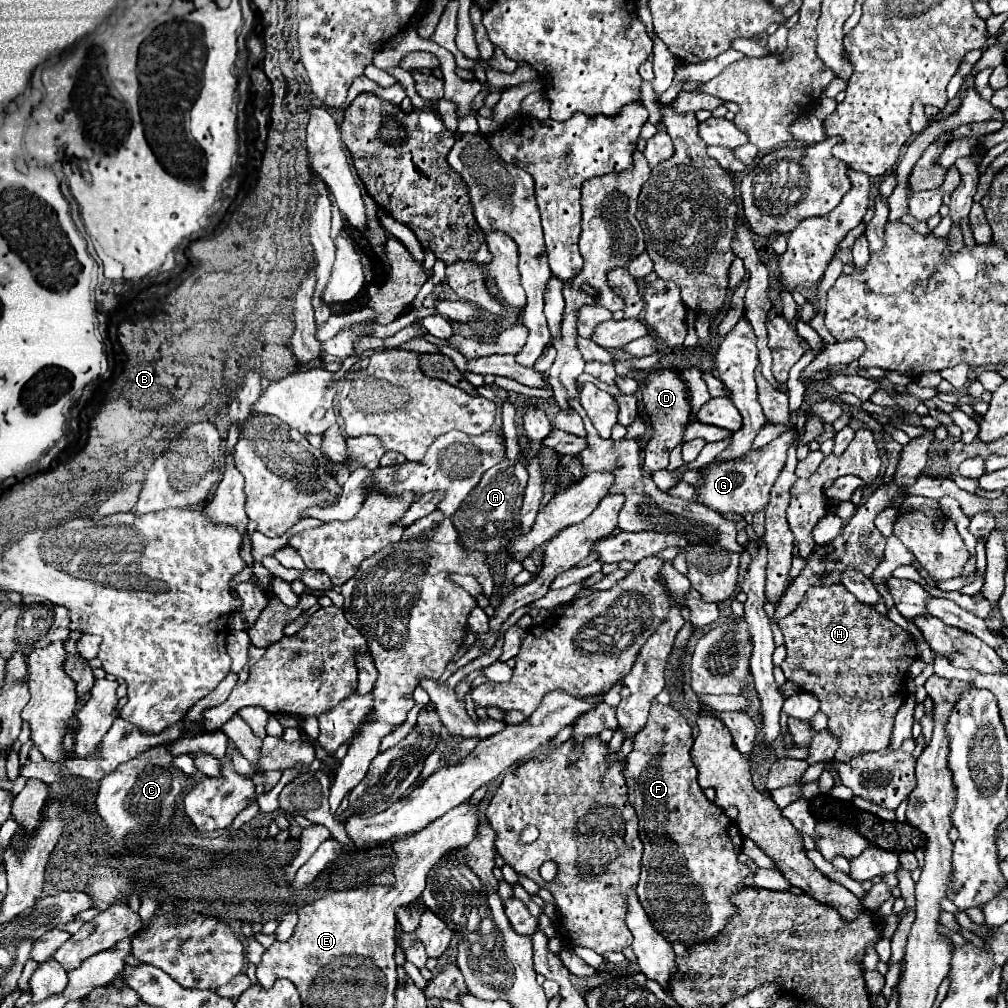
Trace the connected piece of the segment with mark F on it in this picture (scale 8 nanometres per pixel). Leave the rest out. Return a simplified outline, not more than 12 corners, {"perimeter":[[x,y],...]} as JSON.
{"perimeter":[[653,700],[623,776],[637,896],[687,948],[723,930],[749,868],[709,802],[687,720]]}

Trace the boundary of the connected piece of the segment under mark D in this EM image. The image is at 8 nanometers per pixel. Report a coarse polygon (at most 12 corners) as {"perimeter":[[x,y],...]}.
{"perimeter":[[675,370],[647,374],[643,410],[653,436],[643,470],[669,464],[683,444],[691,396]]}

